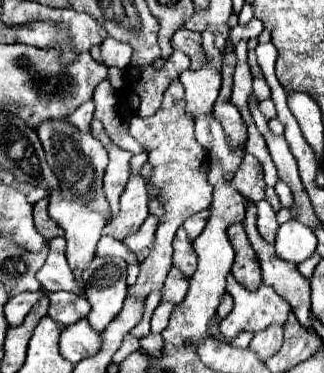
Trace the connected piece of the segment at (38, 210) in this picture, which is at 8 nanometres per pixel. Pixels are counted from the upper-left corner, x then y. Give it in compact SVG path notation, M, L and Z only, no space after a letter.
M41 199L35 203L33 207L33 215L35 215L35 227L37 231L45 237L45 239L53 239L53 237L61 237L63 235L63 229L47 215L47 205L49 205L49 199Z

